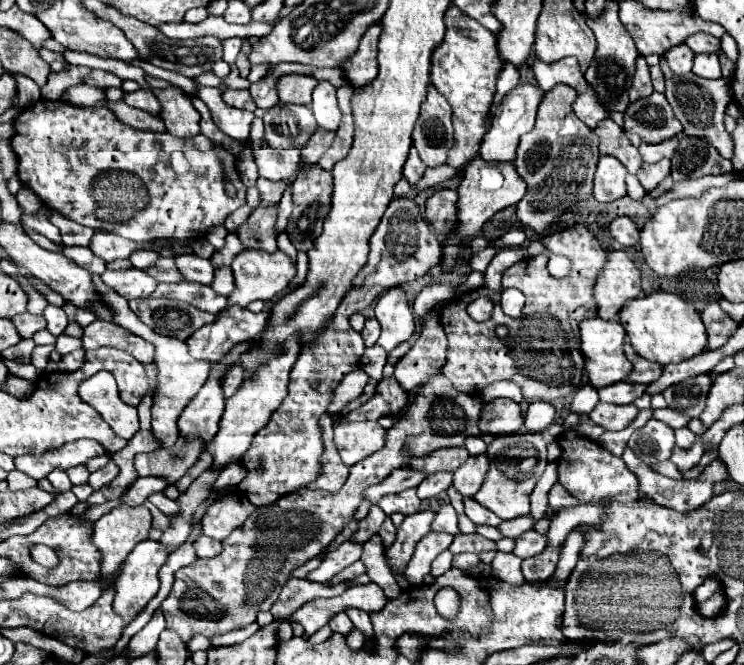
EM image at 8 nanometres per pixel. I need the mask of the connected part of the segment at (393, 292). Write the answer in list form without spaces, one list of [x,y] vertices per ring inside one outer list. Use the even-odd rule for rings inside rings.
[[[399,286],[387,290],[377,300],[375,316],[381,324],[381,336],[377,344],[383,346],[387,352],[391,352],[397,344],[409,340],[411,334],[415,332],[413,310],[411,310],[407,292]]]

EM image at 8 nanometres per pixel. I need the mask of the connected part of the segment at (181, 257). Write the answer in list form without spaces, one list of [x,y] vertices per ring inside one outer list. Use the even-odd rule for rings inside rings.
[[[177,254],[175,262],[177,262],[177,268],[183,272],[185,280],[207,286],[213,282],[215,270],[209,259],[199,258],[195,254]]]

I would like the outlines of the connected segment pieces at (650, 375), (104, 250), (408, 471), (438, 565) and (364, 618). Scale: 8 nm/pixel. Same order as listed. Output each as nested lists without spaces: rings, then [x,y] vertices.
[[[625,342],[625,354],[627,354],[629,362],[633,364],[633,372],[627,378],[629,382],[633,382],[633,384],[651,384],[651,382],[655,382],[661,376],[663,366],[641,358],[637,352],[633,352],[629,342]]]
[[[95,232],[89,248],[105,262],[111,262],[117,258],[129,258],[135,250],[149,250],[151,244],[129,242],[129,240],[125,240],[117,234],[111,234],[111,232]]]
[[[399,468],[395,470],[393,474],[389,474],[383,482],[371,486],[369,490],[365,490],[365,498],[371,500],[371,504],[377,504],[381,496],[385,494],[397,494],[397,492],[403,492],[407,488],[415,488],[421,484],[425,476],[419,472],[419,470],[413,470],[413,468]]]
[[[449,550],[441,552],[441,554],[433,560],[433,564],[431,564],[431,574],[433,574],[433,576],[445,574],[445,572],[451,568],[451,560],[453,560],[453,554],[451,554]]]
[[[353,608],[353,610],[349,610],[349,612],[345,612],[349,618],[351,618],[351,622],[365,634],[365,640],[367,640],[367,644],[371,642],[371,636],[373,636],[373,628],[371,628],[371,620],[369,620],[369,614],[367,612],[363,612],[363,610],[357,610],[357,608]]]

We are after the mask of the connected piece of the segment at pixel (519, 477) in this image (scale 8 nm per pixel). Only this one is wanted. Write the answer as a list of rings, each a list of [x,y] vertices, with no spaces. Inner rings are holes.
[[[555,422],[553,426],[549,426],[549,430],[517,432],[511,436],[495,438],[495,442],[487,450],[487,454],[491,458],[489,474],[487,474],[481,490],[477,492],[475,500],[479,504],[483,504],[485,508],[489,508],[491,512],[495,512],[501,520],[511,520],[511,518],[529,514],[529,496],[531,496],[531,492],[539,480],[539,474],[545,468],[545,460],[535,460],[535,462],[527,464],[527,460],[511,458],[511,454],[547,454],[547,444],[551,440],[557,440],[561,432],[563,432],[561,424]]]

